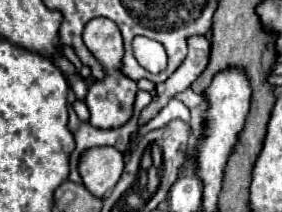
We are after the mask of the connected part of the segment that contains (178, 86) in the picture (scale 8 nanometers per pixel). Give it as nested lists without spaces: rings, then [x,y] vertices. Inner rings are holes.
[[[193,37],[189,41],[189,55],[181,63],[181,67],[163,83],[157,85],[157,93],[151,103],[139,115],[139,127],[147,125],[167,103],[173,95],[191,87],[191,83],[199,77],[199,73],[209,63],[209,39],[207,37]]]

